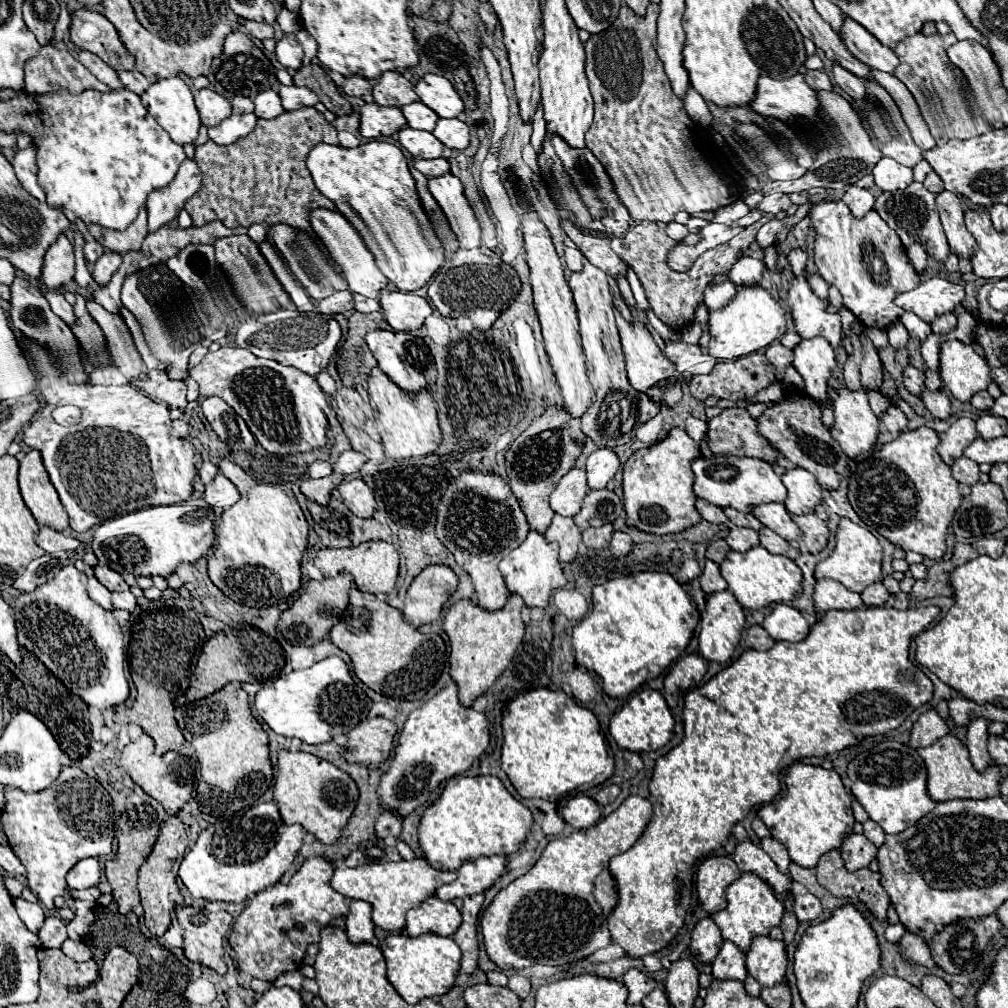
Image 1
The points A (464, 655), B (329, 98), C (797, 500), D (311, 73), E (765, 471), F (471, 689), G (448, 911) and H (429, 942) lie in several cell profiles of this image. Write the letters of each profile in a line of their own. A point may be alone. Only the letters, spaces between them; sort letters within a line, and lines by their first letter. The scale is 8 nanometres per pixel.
A F
B D
C
E
G
H

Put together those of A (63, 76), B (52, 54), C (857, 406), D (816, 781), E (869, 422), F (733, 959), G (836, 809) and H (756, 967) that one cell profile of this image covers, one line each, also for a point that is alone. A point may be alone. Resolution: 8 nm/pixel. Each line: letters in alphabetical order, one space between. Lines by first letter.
A B
C E
D G
F
H

